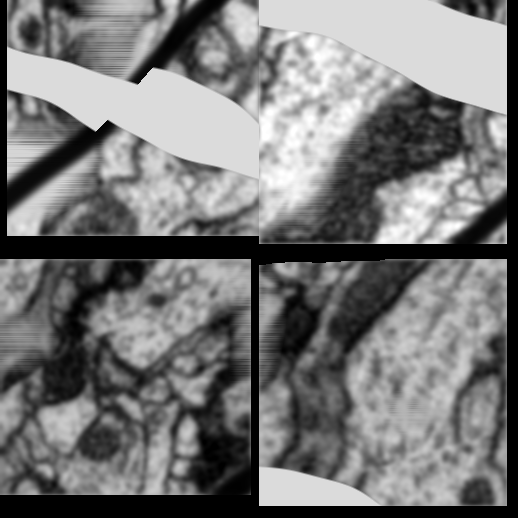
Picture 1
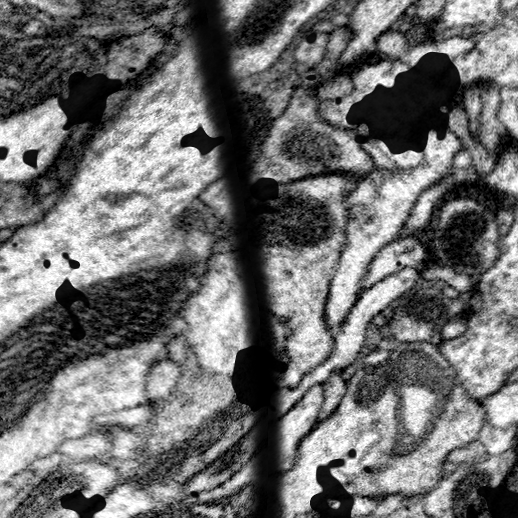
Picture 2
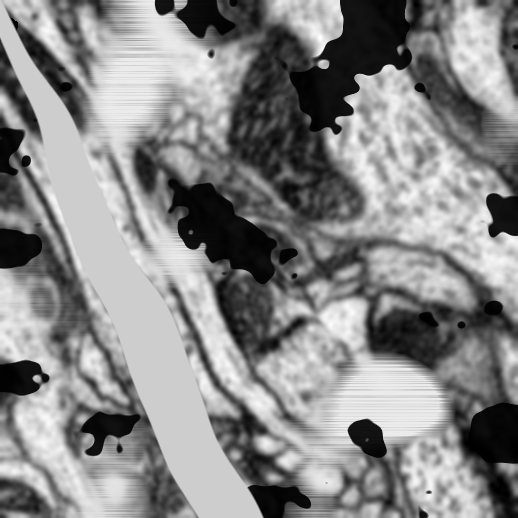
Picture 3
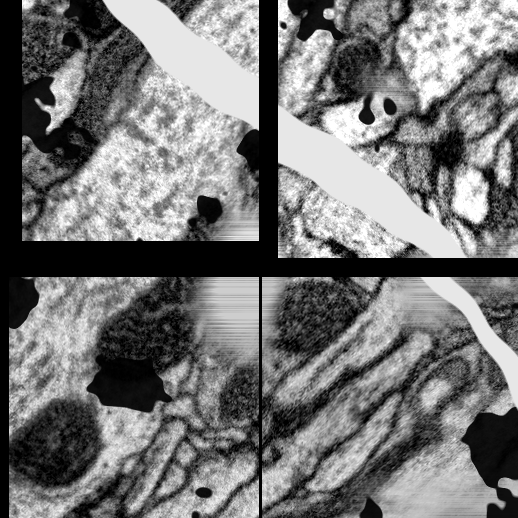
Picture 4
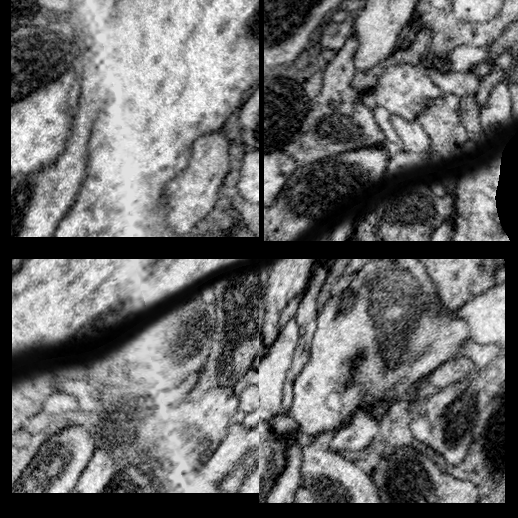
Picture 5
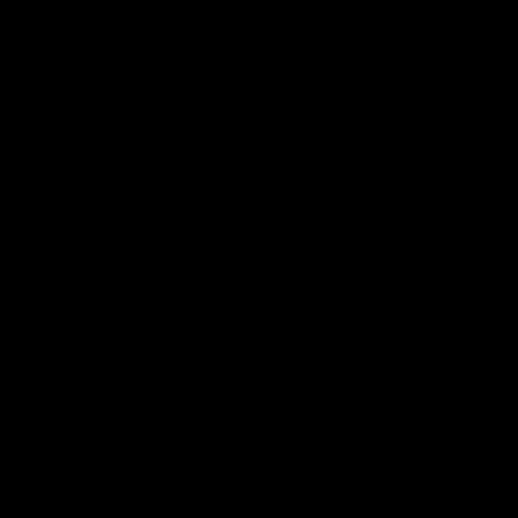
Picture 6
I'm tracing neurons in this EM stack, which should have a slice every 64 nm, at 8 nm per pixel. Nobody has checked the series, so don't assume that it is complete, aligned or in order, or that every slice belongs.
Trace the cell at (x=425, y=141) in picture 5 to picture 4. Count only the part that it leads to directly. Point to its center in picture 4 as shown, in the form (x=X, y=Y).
(x=513, y=91)

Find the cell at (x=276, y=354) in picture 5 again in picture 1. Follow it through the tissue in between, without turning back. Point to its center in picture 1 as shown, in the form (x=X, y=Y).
(x=116, y=153)

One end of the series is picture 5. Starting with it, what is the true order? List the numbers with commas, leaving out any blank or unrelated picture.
5, 2, 1, 3, 4

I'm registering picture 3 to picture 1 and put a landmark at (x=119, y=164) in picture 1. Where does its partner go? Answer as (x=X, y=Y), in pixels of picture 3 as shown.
(x=89, y=359)

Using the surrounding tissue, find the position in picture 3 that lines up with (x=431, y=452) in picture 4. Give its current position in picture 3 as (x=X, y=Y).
(x=68, y=418)

